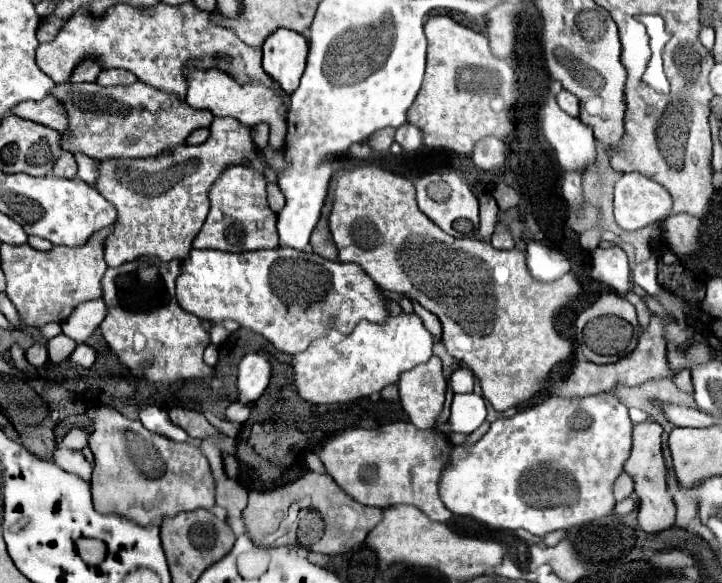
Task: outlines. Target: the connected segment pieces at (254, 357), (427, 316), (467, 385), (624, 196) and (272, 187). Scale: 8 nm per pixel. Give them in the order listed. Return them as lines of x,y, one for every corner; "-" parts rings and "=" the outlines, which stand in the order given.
249,352
239,362
239,378
237,378
237,390
239,390
239,402
251,404
261,398
271,378
271,362
263,354
=
413,302
413,310
421,316
423,324
427,326
427,330
429,330
433,336
441,336
441,322
439,322
439,318
437,318
435,314
431,314
429,310
425,310
419,302
=
459,368
451,374
449,378
449,386
455,394
467,394
467,392
473,392
473,374
467,370
467,368
=
629,172
614,186
614,217
623,230
639,230
643,226
665,220
671,214
671,196
651,178
=
267,184
267,201
271,210
278,213
285,205
283,192
279,192
277,184

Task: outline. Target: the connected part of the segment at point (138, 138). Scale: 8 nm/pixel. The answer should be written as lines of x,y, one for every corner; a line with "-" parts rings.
141,80
129,86
63,82
55,84
49,94
63,104
69,118
67,132
61,136
61,148
87,154
97,162
109,158
155,158
169,152
169,148
183,146
193,130
209,128
215,118
211,112
191,108
179,96
151,88

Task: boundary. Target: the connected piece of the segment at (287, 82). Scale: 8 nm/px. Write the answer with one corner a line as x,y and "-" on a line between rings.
277,28
263,44
263,68
287,94
291,94
299,86
307,52
309,44
305,36
287,28

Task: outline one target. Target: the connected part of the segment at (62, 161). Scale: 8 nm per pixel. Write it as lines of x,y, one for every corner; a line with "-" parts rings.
61,152
59,160
53,164
53,174
59,178
75,178
77,176
75,156
71,152

